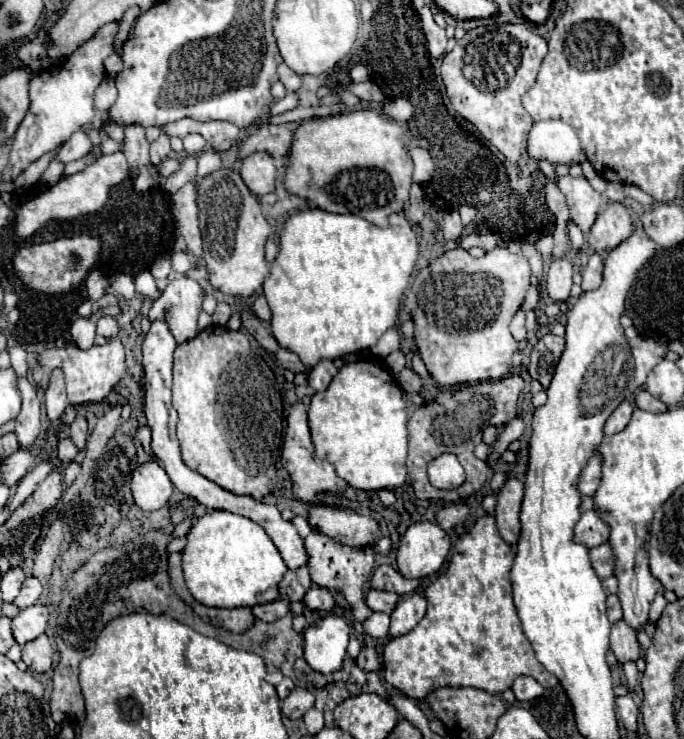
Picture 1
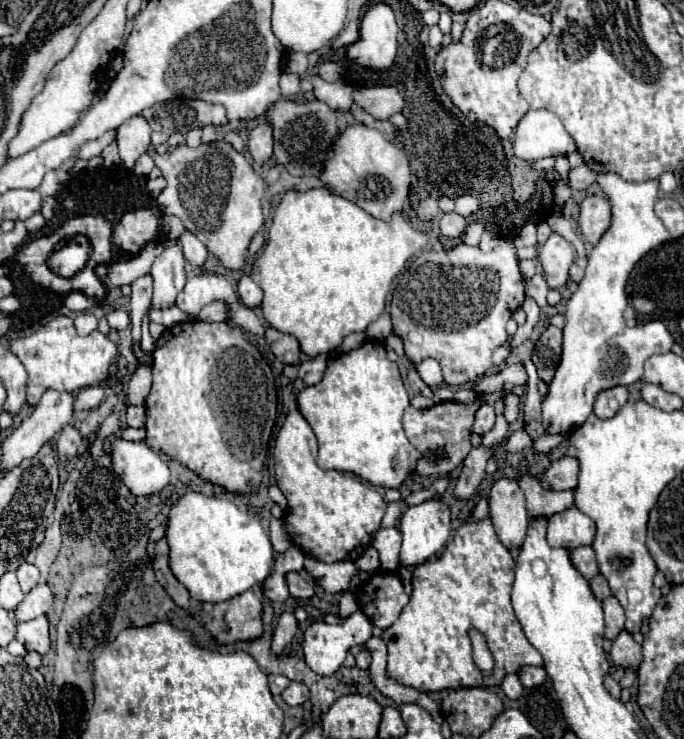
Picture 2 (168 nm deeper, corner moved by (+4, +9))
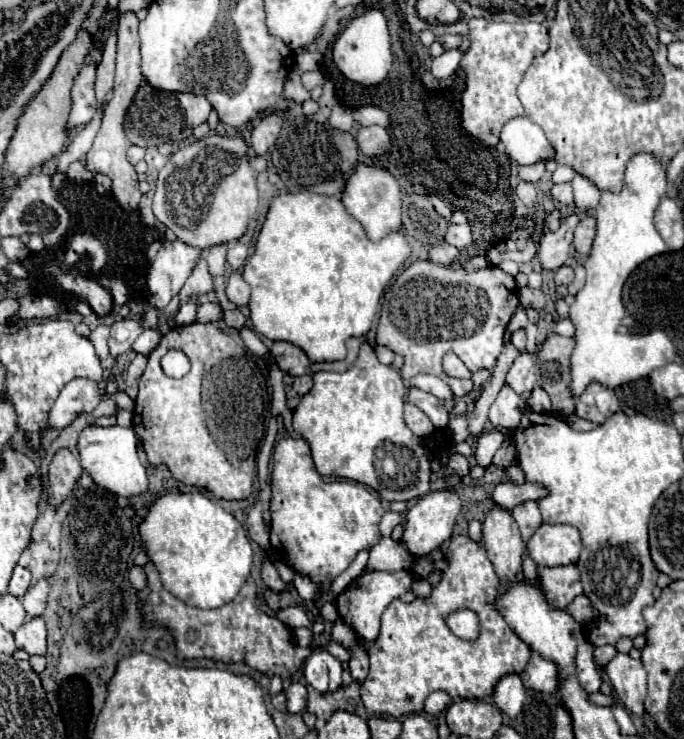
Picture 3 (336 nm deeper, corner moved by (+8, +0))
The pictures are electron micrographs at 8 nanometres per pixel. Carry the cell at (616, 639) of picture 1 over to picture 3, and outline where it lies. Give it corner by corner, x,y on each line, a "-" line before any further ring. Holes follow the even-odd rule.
616,654
610,664
604,668
618,700
634,714
644,712
646,698
646,670
640,660
634,660
630,654

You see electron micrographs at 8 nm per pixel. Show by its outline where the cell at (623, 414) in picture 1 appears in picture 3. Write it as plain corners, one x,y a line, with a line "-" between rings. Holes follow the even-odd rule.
590,384
576,400
576,414
594,424
604,424
614,412
620,410
620,400
614,390
602,384

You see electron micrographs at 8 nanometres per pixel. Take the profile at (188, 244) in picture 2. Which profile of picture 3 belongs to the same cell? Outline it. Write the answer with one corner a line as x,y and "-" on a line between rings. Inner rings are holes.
202,256
198,260
198,264
194,266
190,278
186,280
184,288
182,288
182,296
186,298
194,298
194,296
202,296
202,294
208,294
212,290
212,276
208,274
208,264
206,264
206,258

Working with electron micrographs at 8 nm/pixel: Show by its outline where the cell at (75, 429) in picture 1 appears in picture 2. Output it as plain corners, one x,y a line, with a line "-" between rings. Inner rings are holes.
72,425
64,427
60,437
54,443
56,453
58,453
58,461
60,463
68,463
70,459
74,459
78,455
80,445
82,445
82,435
78,433
78,429
72,427

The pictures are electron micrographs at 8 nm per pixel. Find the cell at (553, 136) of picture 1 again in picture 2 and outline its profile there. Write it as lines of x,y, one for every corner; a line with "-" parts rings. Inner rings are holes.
546,109
528,111
520,119
520,125
516,125
514,153
518,159
536,161
542,157
568,155
572,151
576,151
576,143
562,121

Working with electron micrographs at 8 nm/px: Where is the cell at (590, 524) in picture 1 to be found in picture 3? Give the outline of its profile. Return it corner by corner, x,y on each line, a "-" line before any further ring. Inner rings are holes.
542,524
528,542
528,552
542,566
562,566
578,562
582,538
578,528
568,524

